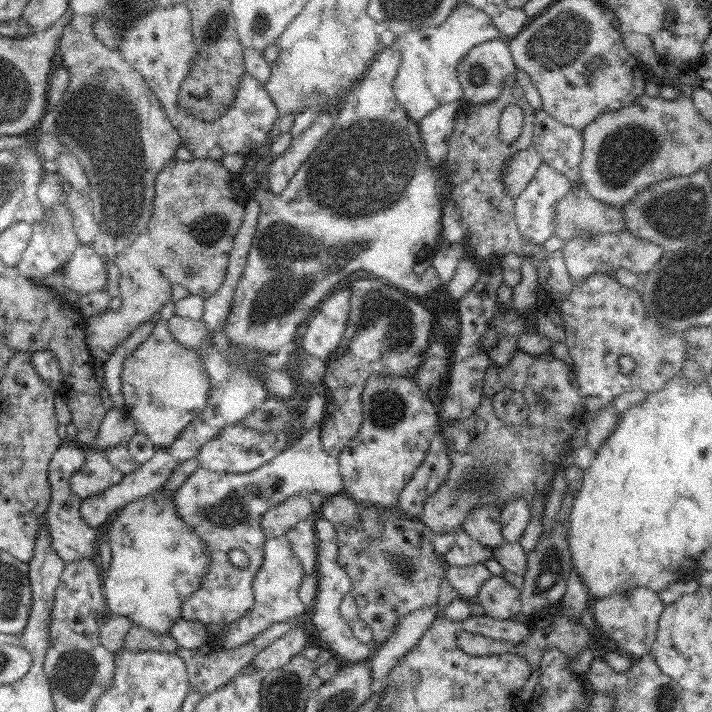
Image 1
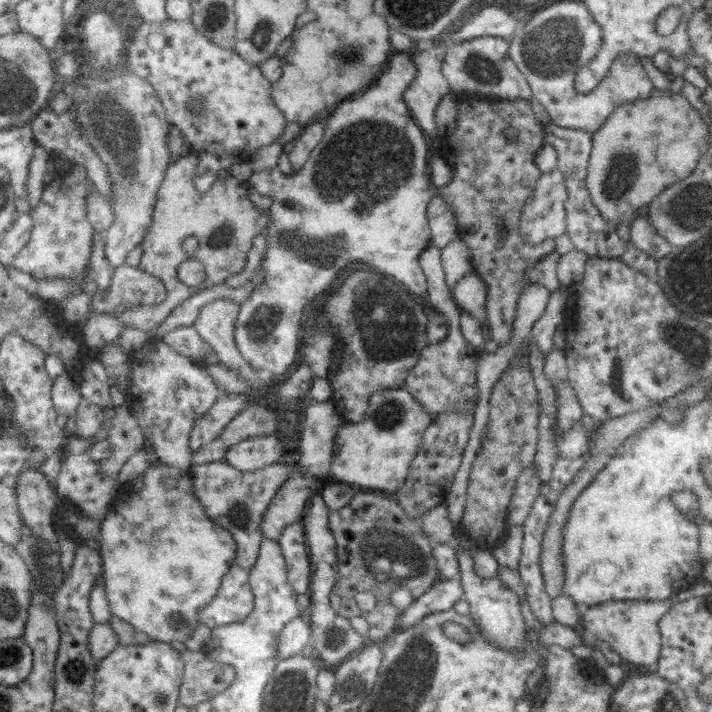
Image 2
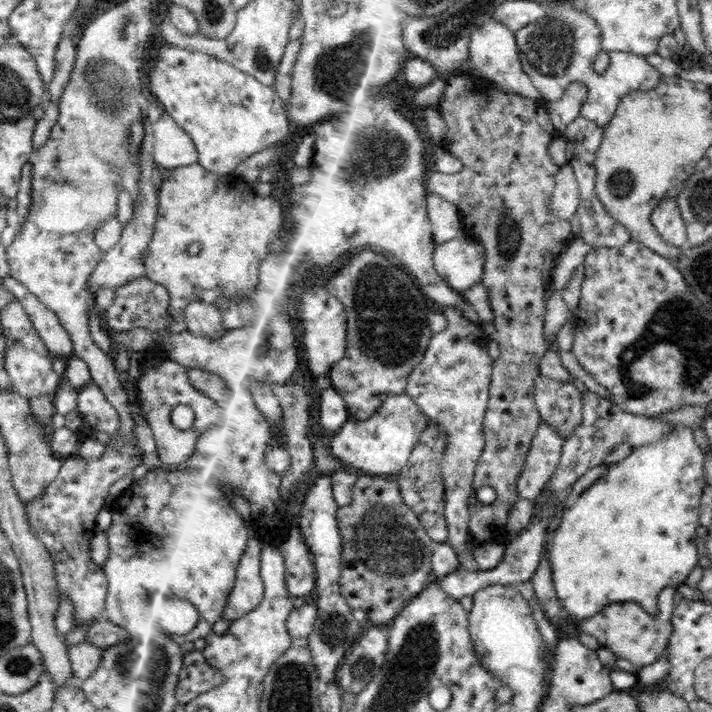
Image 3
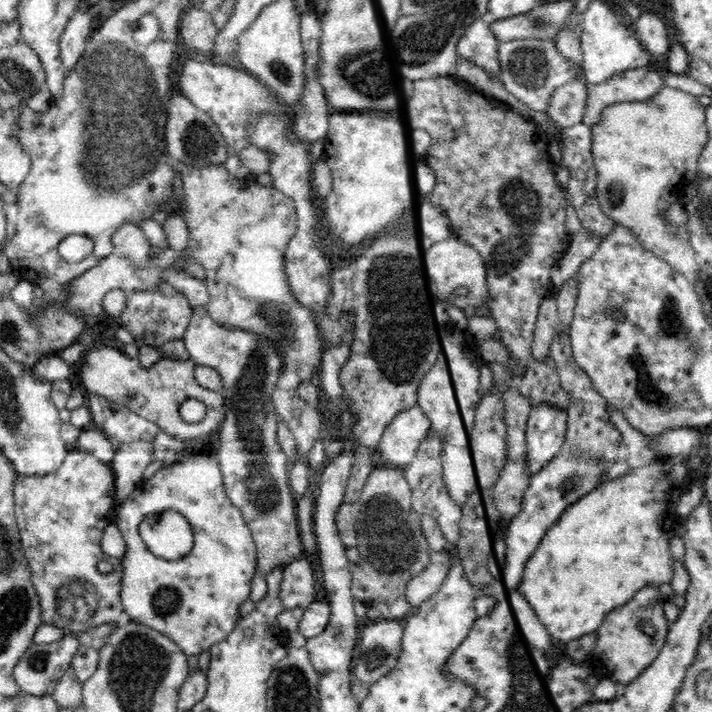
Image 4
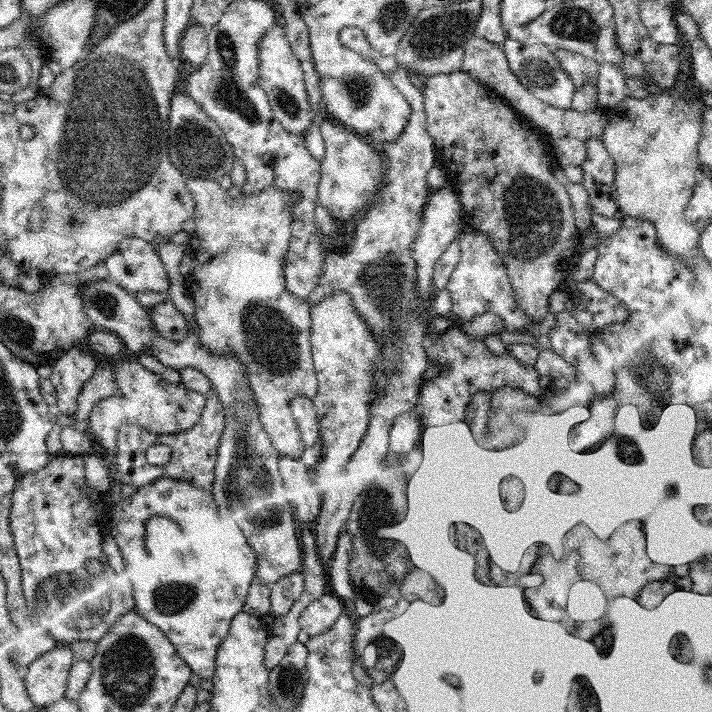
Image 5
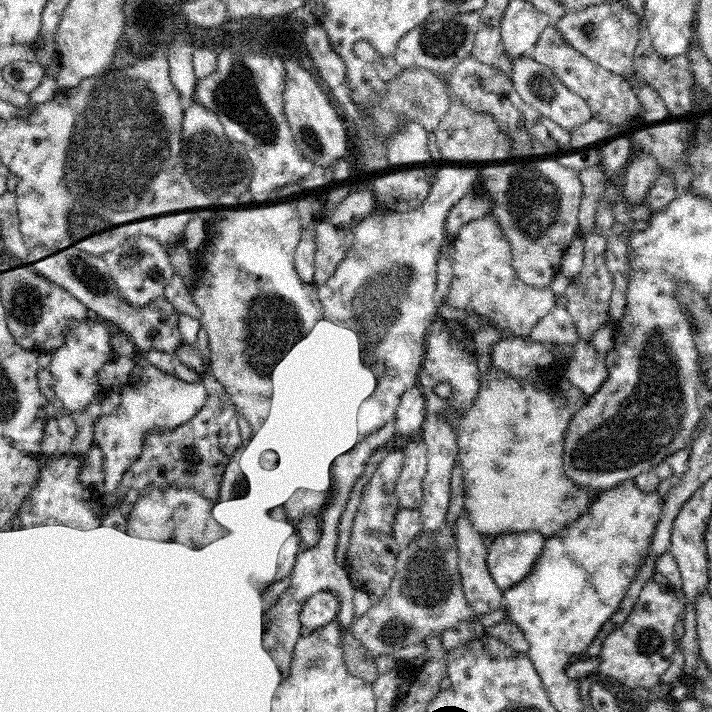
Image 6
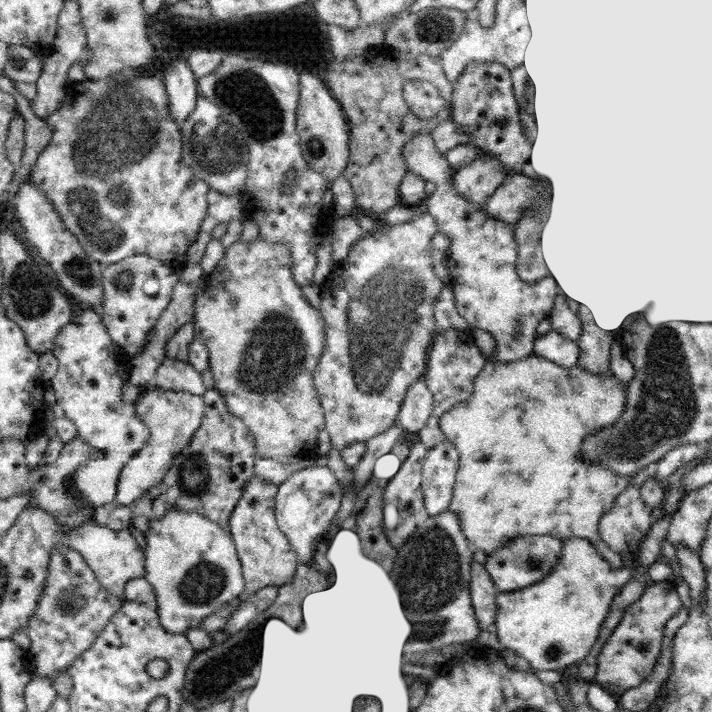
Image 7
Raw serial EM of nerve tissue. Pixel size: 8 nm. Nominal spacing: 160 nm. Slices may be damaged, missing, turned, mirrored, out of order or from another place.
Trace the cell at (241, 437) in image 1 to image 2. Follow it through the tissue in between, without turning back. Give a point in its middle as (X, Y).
(257, 453)

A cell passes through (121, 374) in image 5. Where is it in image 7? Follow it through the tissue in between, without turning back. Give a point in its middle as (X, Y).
(173, 418)

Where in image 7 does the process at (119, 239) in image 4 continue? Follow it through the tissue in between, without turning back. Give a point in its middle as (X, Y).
(128, 313)

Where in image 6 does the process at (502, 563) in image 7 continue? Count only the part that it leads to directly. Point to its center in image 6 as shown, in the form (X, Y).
(512, 555)

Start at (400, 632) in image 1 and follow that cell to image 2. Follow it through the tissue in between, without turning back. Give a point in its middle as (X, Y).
(448, 592)

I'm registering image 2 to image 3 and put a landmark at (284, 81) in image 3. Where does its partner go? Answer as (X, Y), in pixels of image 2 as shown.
(286, 75)

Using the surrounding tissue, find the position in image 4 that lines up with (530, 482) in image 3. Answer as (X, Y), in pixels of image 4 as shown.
(518, 491)

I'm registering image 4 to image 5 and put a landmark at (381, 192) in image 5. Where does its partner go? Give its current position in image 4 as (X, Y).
(400, 185)

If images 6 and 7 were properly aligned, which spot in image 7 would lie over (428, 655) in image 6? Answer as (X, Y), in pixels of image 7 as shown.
(429, 658)

